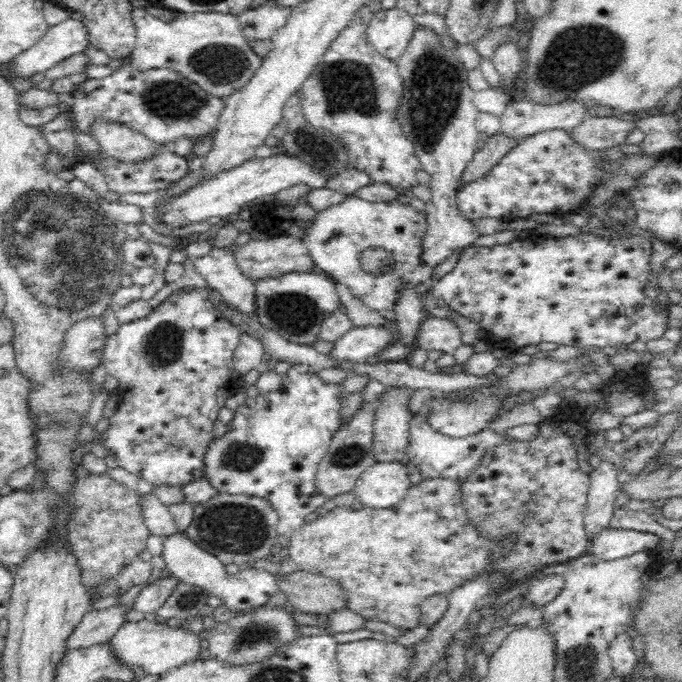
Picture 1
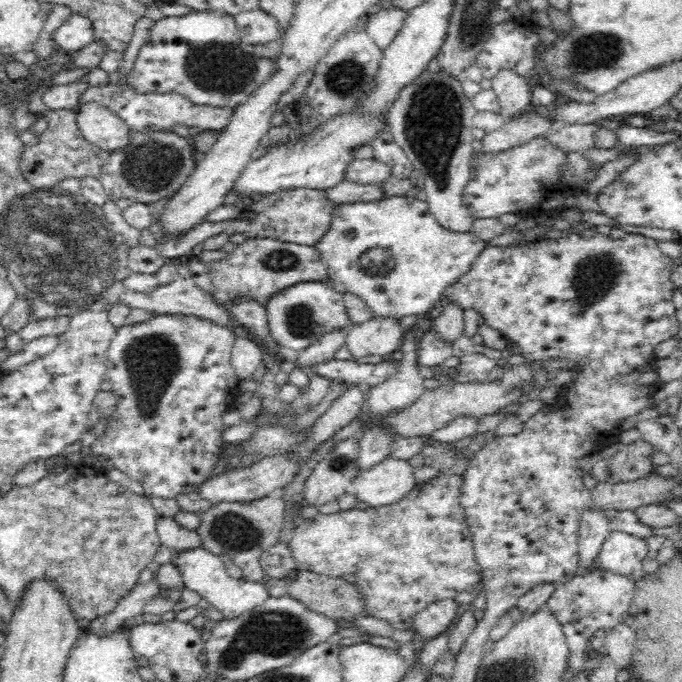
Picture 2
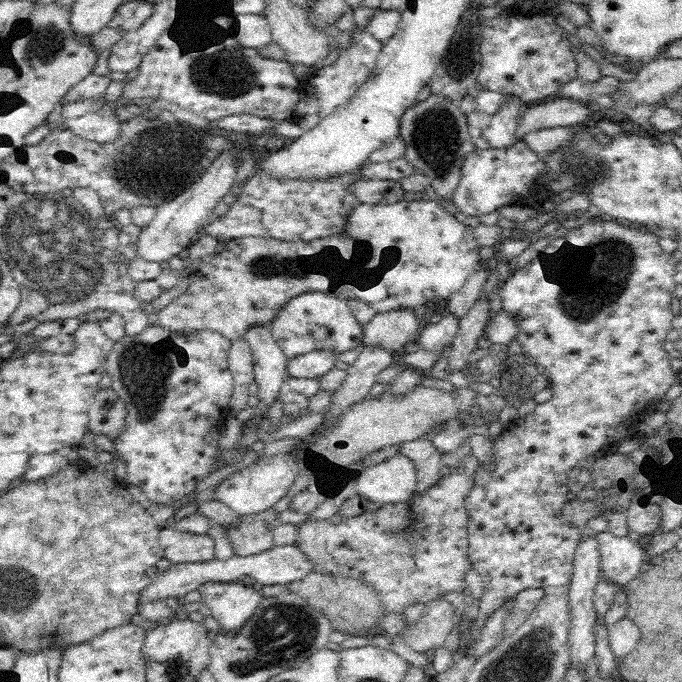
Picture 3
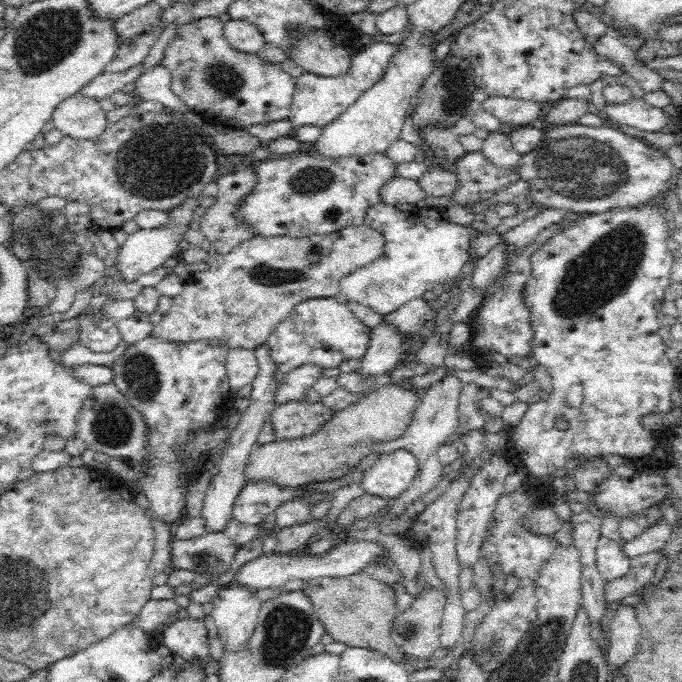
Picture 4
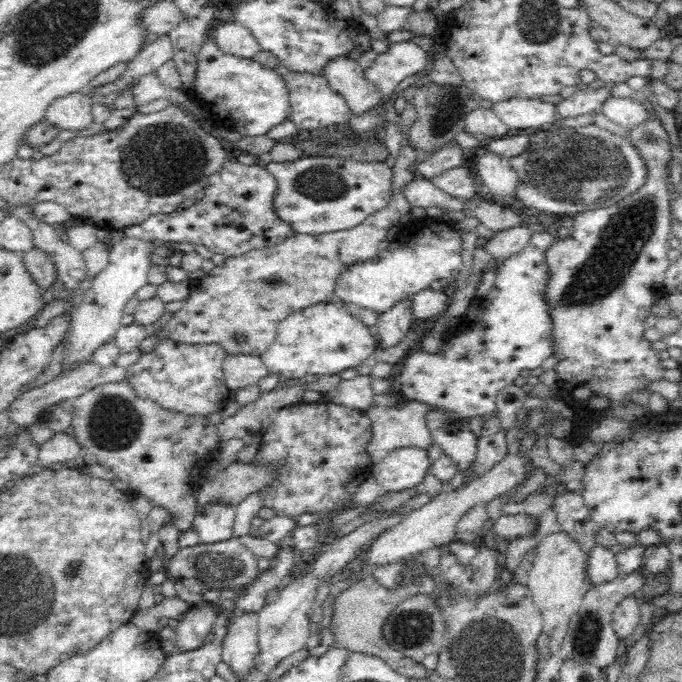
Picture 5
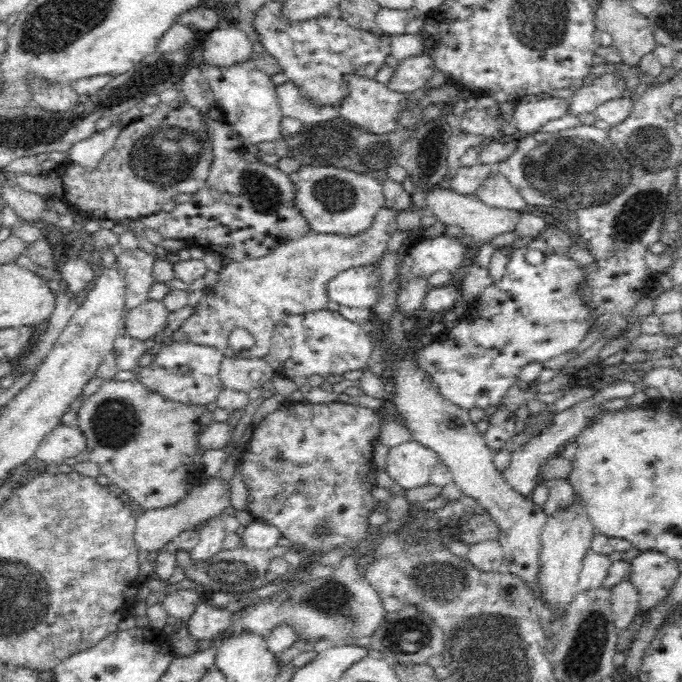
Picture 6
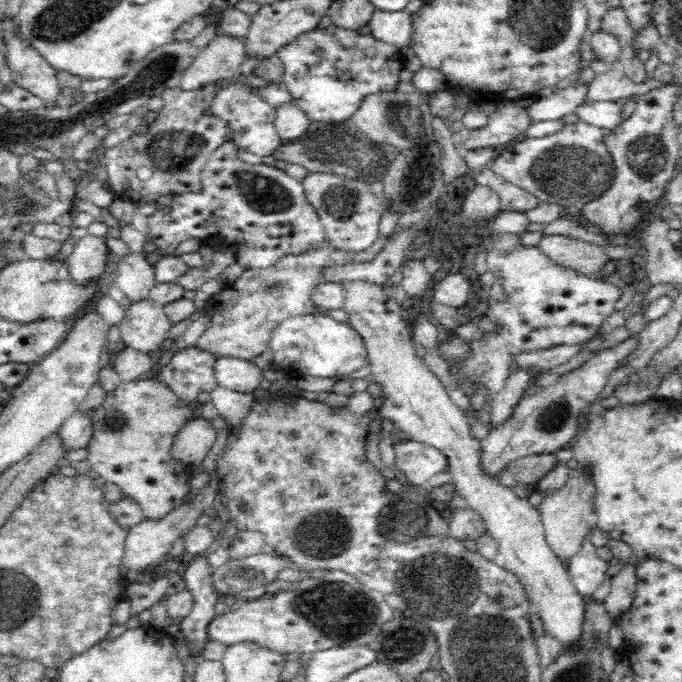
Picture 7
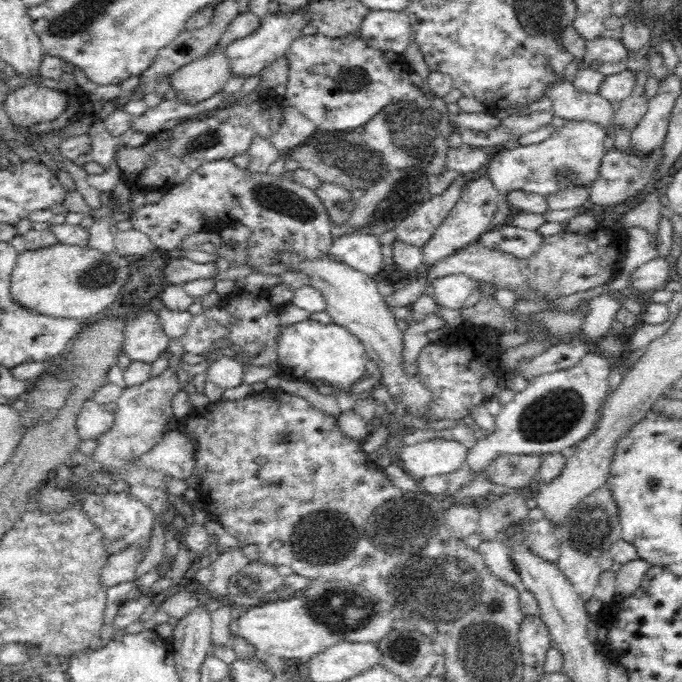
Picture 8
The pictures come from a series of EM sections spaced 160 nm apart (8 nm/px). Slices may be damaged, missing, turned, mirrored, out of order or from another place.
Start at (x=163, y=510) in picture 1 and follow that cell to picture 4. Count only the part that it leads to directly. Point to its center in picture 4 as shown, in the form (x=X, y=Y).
(x=213, y=554)

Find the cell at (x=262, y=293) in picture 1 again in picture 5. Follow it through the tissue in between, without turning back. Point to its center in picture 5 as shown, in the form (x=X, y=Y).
(x=326, y=339)

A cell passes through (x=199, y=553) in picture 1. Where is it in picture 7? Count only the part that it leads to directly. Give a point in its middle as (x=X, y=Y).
(x=253, y=673)

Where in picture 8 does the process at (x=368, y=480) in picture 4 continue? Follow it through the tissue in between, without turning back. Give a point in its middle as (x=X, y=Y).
(x=434, y=457)

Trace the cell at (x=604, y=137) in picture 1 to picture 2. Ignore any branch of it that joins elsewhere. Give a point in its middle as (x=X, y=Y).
(x=575, y=138)

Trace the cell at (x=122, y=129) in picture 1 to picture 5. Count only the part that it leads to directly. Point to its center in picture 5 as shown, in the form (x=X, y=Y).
(x=72, y=113)

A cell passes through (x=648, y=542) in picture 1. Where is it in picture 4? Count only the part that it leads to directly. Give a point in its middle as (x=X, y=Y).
(x=612, y=565)

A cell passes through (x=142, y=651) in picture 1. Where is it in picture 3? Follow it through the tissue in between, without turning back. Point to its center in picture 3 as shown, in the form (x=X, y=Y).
(x=184, y=645)

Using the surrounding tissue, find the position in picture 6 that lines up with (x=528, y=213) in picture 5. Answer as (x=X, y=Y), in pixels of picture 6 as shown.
(x=528, y=213)

